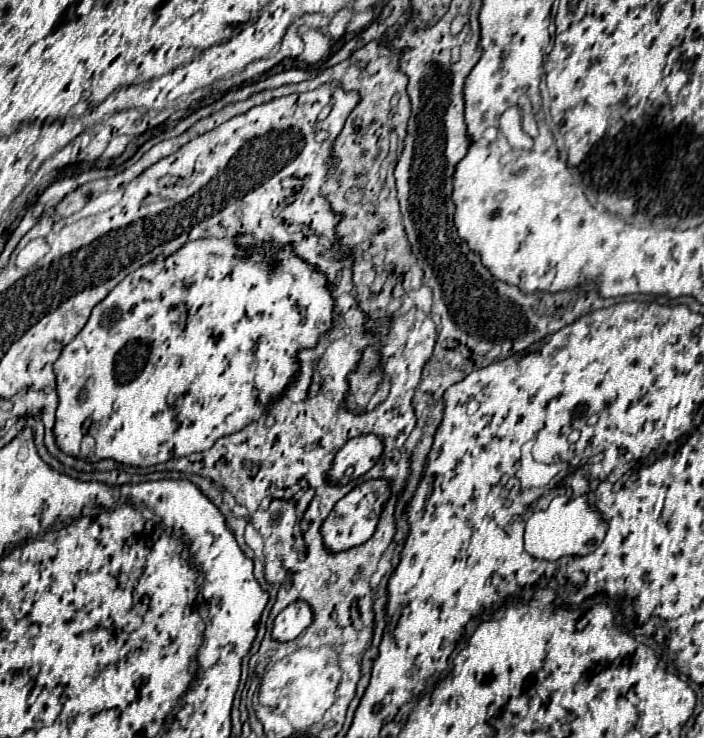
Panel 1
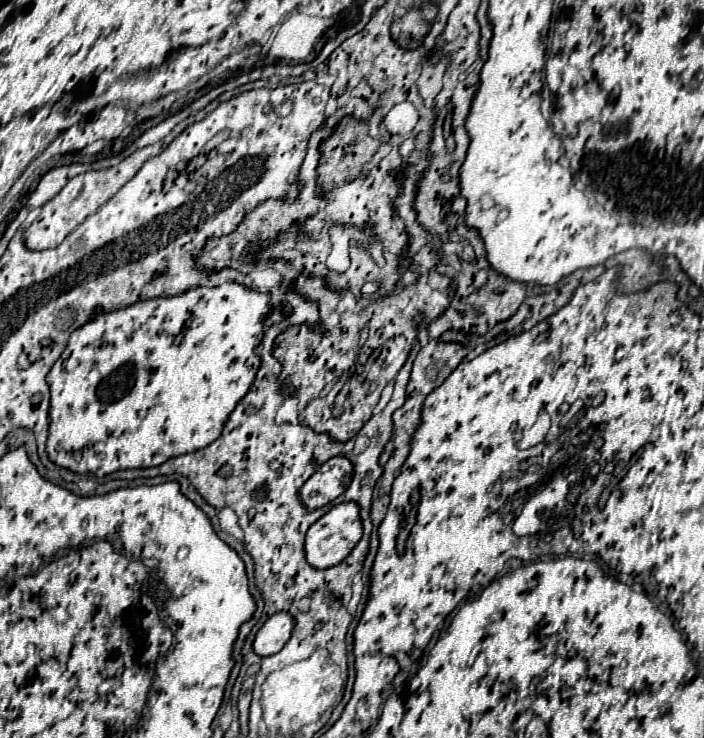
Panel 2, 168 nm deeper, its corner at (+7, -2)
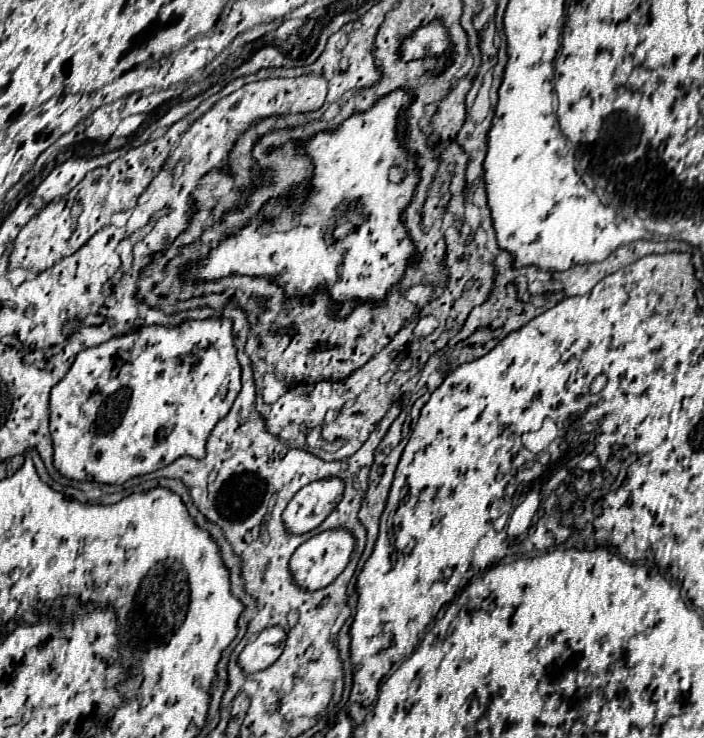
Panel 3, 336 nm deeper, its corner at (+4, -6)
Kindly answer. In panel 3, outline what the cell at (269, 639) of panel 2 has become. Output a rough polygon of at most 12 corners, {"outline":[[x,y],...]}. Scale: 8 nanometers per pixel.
{"outline":[[269,627],[239,655],[251,675],[273,665],[285,647],[283,627]]}

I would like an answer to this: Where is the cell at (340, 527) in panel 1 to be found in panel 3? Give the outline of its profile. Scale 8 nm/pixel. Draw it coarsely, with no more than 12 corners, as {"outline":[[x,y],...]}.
{"outline":[[323,531],[291,555],[301,589],[327,587],[349,563],[355,539]]}

